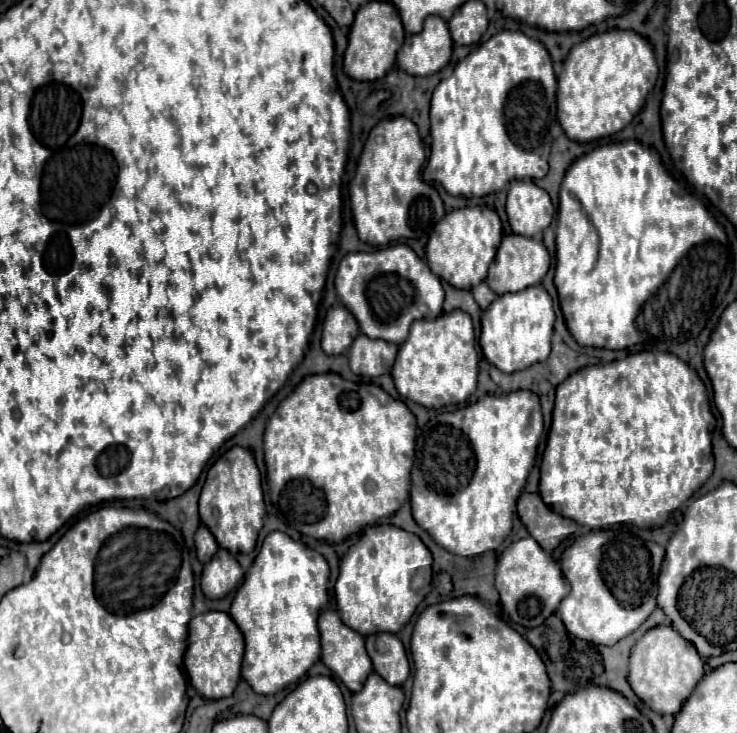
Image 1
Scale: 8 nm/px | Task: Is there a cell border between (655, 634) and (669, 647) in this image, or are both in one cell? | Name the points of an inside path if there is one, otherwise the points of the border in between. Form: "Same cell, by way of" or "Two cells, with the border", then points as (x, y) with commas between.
Same cell, by way of (661, 638)

